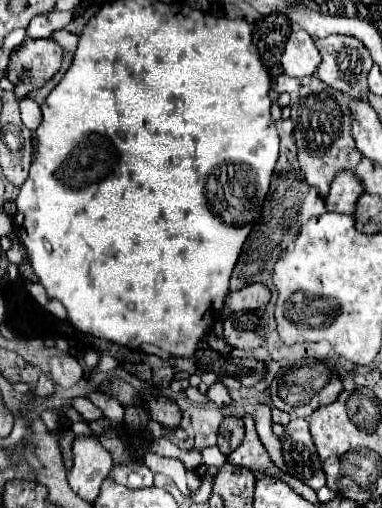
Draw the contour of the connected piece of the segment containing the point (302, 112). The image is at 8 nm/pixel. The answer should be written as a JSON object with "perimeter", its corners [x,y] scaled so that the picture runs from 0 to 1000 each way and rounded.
{"perimeter":[[[736,146],[715,161],[715,177],[751,181],[762,189],[757,209],[762,209],[762,236],[772,244],[783,327],[798,339],[809,366],[830,370],[835,386],[846,390],[861,378],[872,346],[893,335],[929,335],[929,327],[950,311],[945,299],[929,291],[929,276],[919,268],[914,189],[861,173],[830,150],[757,154]]]}

